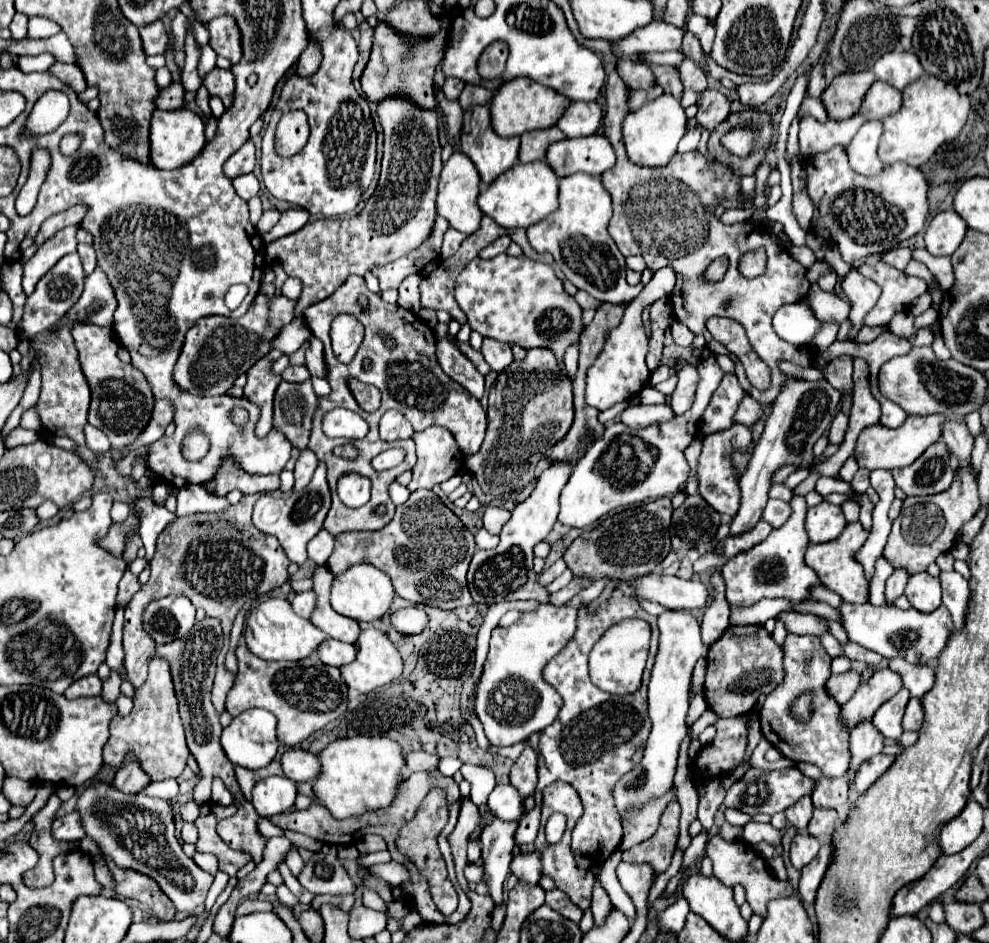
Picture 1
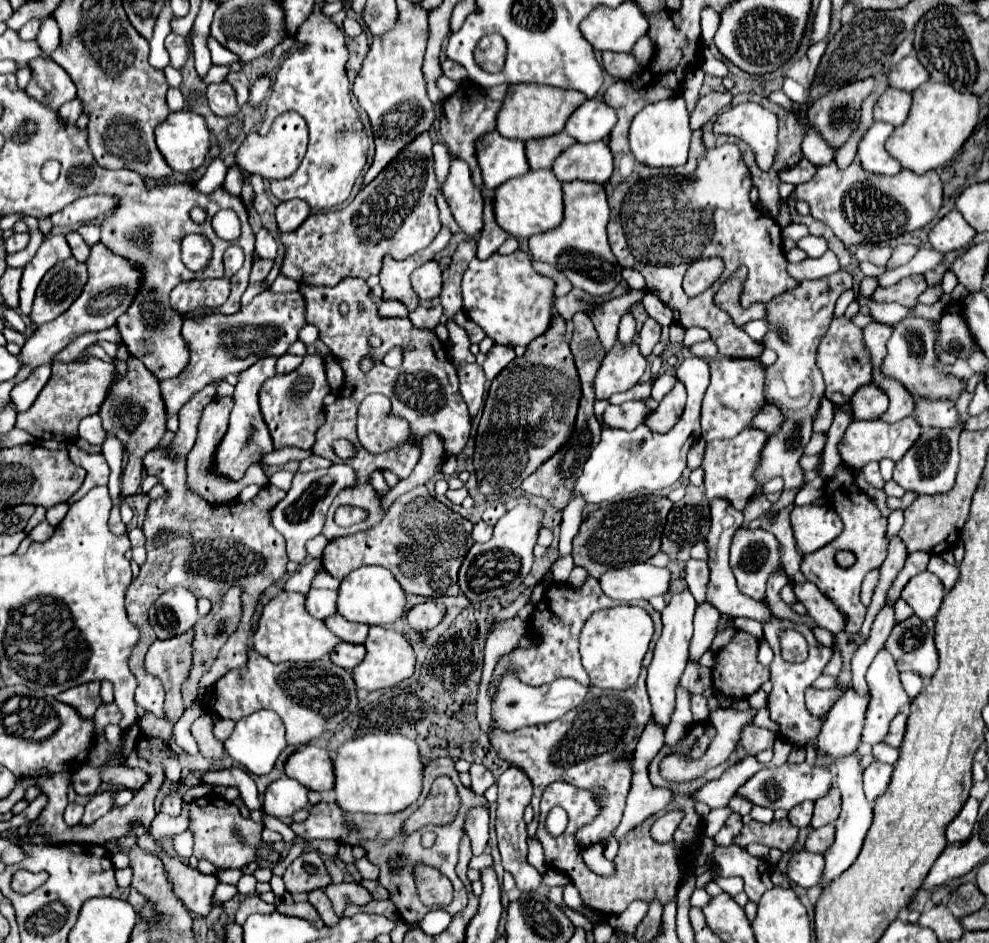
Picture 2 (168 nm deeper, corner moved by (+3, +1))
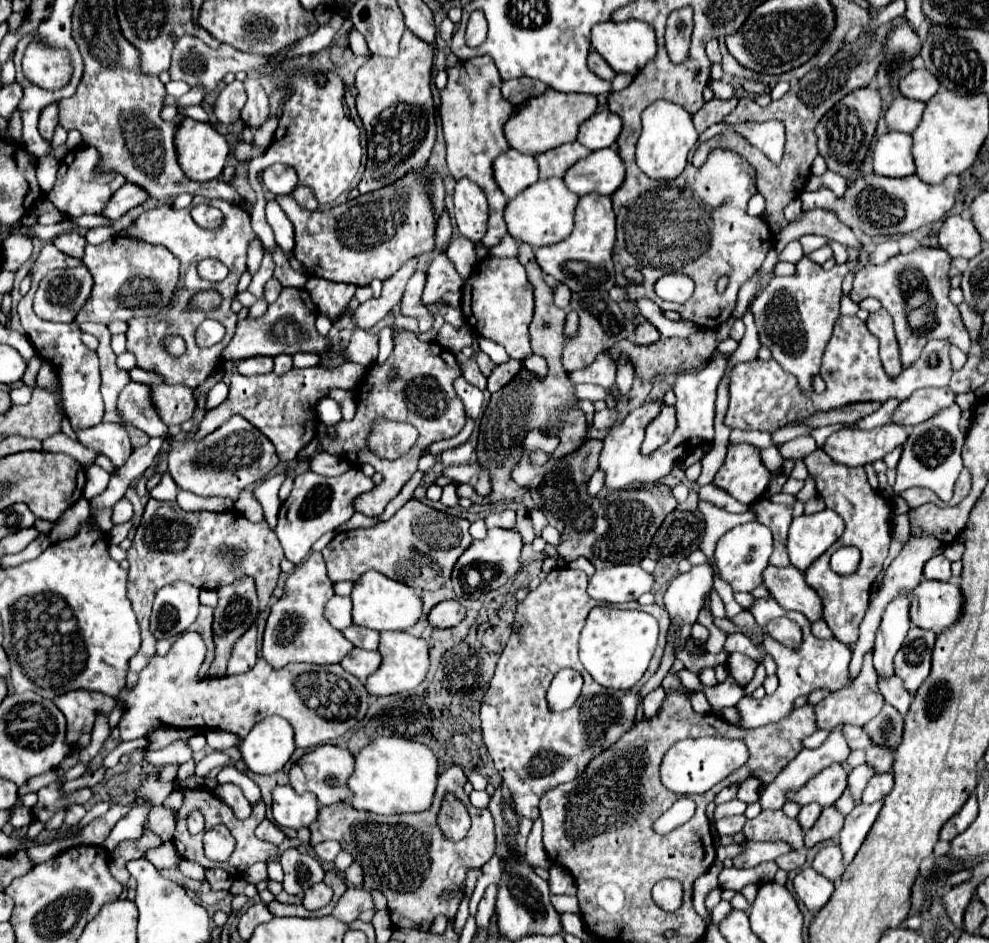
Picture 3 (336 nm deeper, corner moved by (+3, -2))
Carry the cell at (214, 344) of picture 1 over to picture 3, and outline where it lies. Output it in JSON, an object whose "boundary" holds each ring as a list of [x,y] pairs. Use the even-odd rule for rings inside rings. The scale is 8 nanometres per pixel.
{"boundary":[[[284,289],[280,293],[278,301],[274,301],[262,317],[256,317],[256,319],[246,317],[246,319],[238,321],[232,341],[222,351],[222,363],[226,363],[226,361],[238,363],[242,359],[250,359],[250,357],[258,357],[258,355],[268,355],[268,357],[276,357],[280,353],[294,355],[298,351],[324,353],[328,347],[328,339],[318,335],[314,321],[316,321],[316,305],[312,303],[308,291]]]}

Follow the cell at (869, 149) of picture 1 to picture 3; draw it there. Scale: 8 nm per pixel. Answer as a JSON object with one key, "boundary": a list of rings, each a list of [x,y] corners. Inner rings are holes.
{"boundary":[[[888,131],[872,145],[874,173],[884,177],[908,177],[914,175],[914,163],[910,155],[912,137],[898,131]]]}

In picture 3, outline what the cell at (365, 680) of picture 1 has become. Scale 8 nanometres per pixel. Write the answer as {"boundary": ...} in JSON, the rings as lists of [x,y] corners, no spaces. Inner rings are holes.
{"boundary":[[[382,631],[380,633],[380,647],[378,653],[382,655],[380,667],[366,679],[364,687],[370,695],[394,695],[402,691],[416,689],[428,671],[428,643],[420,637],[400,633],[400,631]]]}

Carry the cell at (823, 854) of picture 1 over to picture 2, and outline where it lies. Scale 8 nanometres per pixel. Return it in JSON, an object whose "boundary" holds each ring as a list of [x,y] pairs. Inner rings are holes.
{"boundary":[[[852,754],[852,756],[844,756],[836,762],[836,786],[842,792],[842,814],[836,820],[836,840],[834,844],[828,848],[828,852],[824,854],[826,860],[826,868],[824,868],[824,884],[832,882],[834,878],[838,878],[848,866],[854,864],[854,860],[860,854],[864,836],[872,824],[872,804],[866,800],[864,792],[862,792],[862,770],[858,764],[860,756]]]}

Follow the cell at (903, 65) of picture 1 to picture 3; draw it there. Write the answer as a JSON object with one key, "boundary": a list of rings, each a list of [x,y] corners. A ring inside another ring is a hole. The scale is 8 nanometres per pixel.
{"boundary":[[[912,69],[906,77],[900,79],[900,93],[908,99],[916,101],[928,101],[938,91],[938,81],[934,75],[930,75],[926,69]]]}

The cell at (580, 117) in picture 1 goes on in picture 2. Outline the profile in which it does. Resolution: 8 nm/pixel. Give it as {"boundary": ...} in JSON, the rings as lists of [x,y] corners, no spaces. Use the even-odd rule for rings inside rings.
{"boundary":[[[586,100],[566,122],[566,132],[580,144],[590,144],[610,136],[616,126],[616,112],[600,100]]]}

